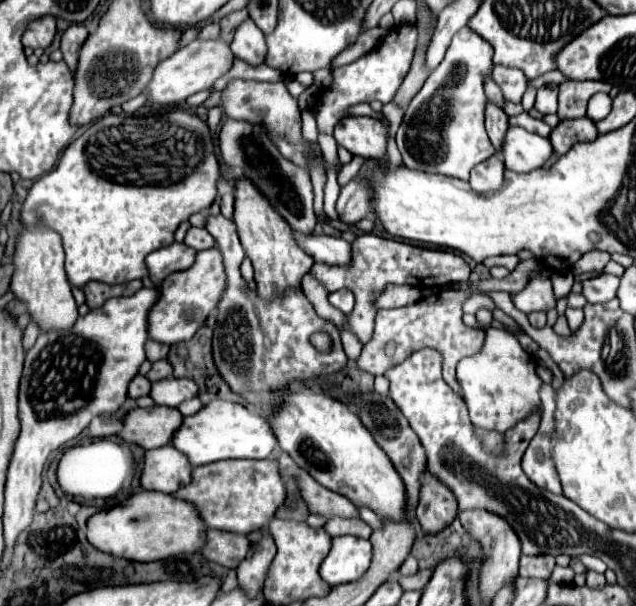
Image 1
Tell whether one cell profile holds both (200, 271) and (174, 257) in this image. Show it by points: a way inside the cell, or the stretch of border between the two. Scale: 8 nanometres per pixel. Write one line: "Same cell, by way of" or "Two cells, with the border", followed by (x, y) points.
Two cells, with the border (158, 287), (161, 286), (168, 275), (176, 273), (176, 271), (189, 269), (195, 263), (197, 252)

